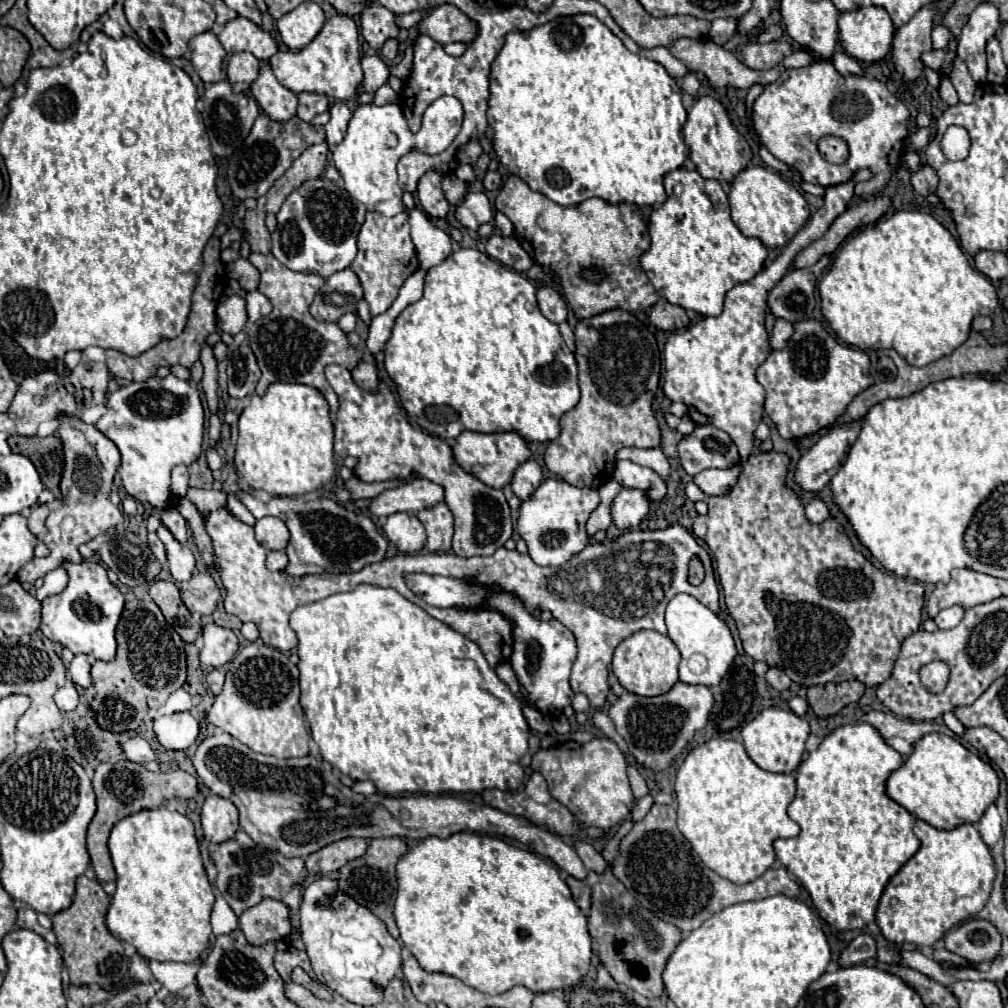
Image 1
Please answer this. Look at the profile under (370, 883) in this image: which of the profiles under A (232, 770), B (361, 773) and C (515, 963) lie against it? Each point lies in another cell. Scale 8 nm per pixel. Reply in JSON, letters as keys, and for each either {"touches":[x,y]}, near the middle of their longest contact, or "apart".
{"A":{"touches":[387,836]},"B":"apart","C":{"touches":[396,894]}}

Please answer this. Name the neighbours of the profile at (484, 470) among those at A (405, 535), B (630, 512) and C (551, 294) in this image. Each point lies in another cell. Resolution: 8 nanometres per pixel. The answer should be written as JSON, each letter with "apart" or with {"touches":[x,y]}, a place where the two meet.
{"A":"apart","B":"apart","C":"apart"}

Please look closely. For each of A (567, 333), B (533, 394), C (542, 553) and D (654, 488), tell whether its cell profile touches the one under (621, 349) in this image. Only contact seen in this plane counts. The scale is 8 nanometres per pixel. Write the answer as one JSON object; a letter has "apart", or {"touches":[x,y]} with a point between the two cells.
{"A":{"touches":[575,340]},"B":{"touches":[576,404]},"C":{"touches":[573,484]},"D":{"touches":[614,468]}}

